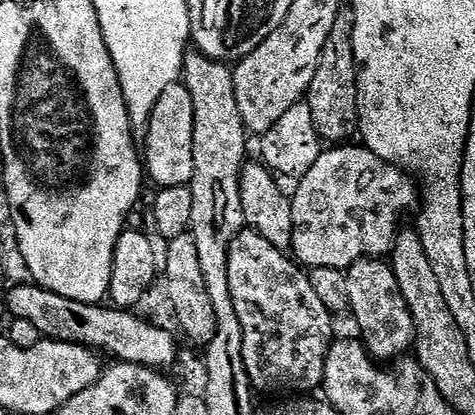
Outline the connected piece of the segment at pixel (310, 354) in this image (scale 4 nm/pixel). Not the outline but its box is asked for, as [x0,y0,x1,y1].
[228,228,335,396]

